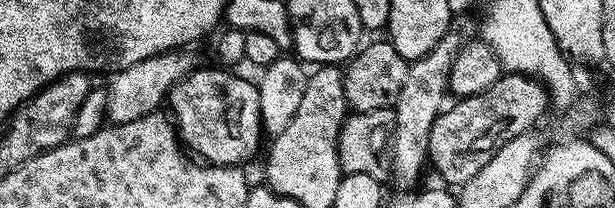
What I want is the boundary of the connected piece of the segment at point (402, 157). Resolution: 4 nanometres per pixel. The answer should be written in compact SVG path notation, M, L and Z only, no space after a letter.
M450 31L422 59L411 62L406 71L406 83L402 83L402 91L398 91L398 99L395 103L396 130L392 136L392 152L390 154L390 181L396 184L400 191L412 191L421 184L420 172L424 165L429 164L428 144L430 143L430 131L434 127L434 119L445 108L444 96L449 96L448 76L456 62L456 56L460 54L462 39L456 31Z

